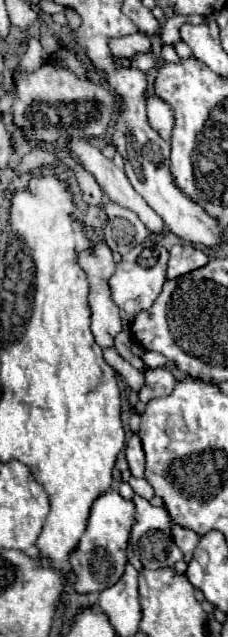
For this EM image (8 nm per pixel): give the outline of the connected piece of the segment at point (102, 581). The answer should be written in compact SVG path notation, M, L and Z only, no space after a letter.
M105 492L93 502L91 516L87 530L77 546L77 550L71 554L71 566L77 574L75 590L81 594L91 594L91 592L103 592L111 588L115 582L125 572L125 564L129 562L127 556L127 542L131 536L131 528L135 524L135 504L121 498L119 492Z

